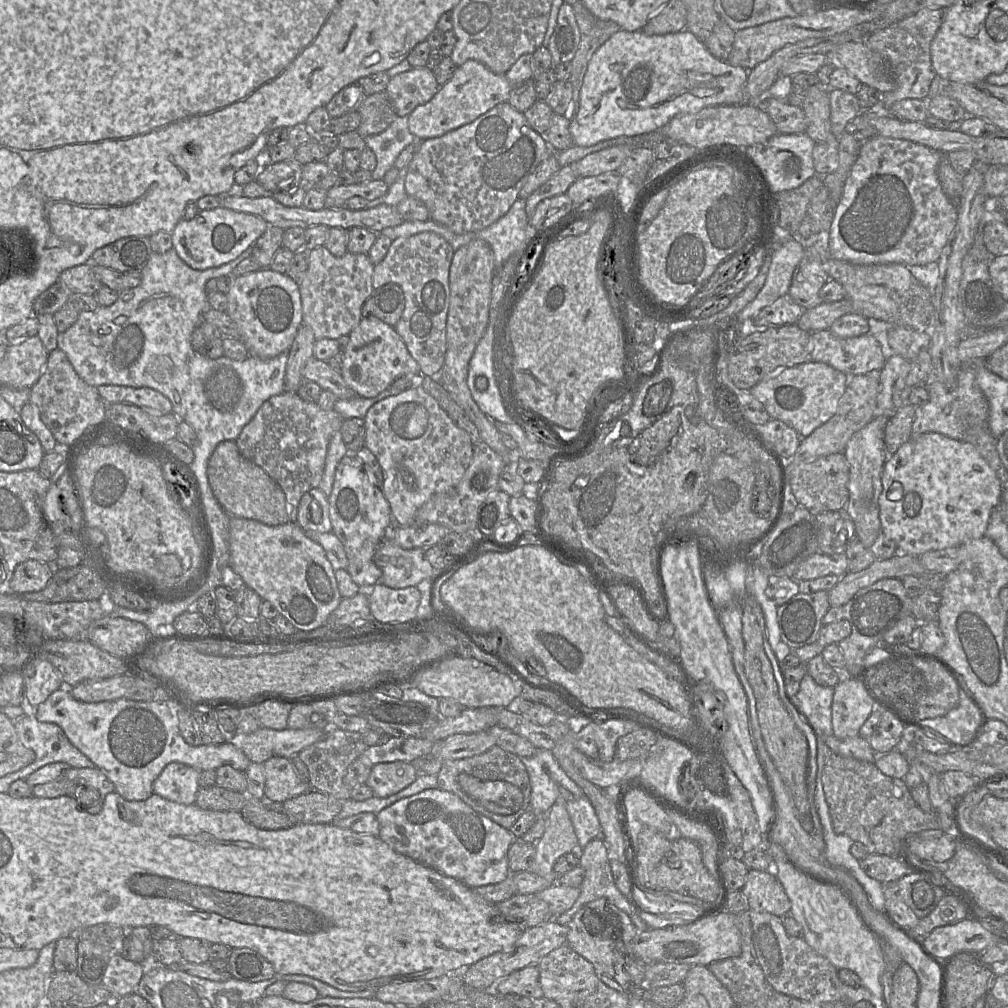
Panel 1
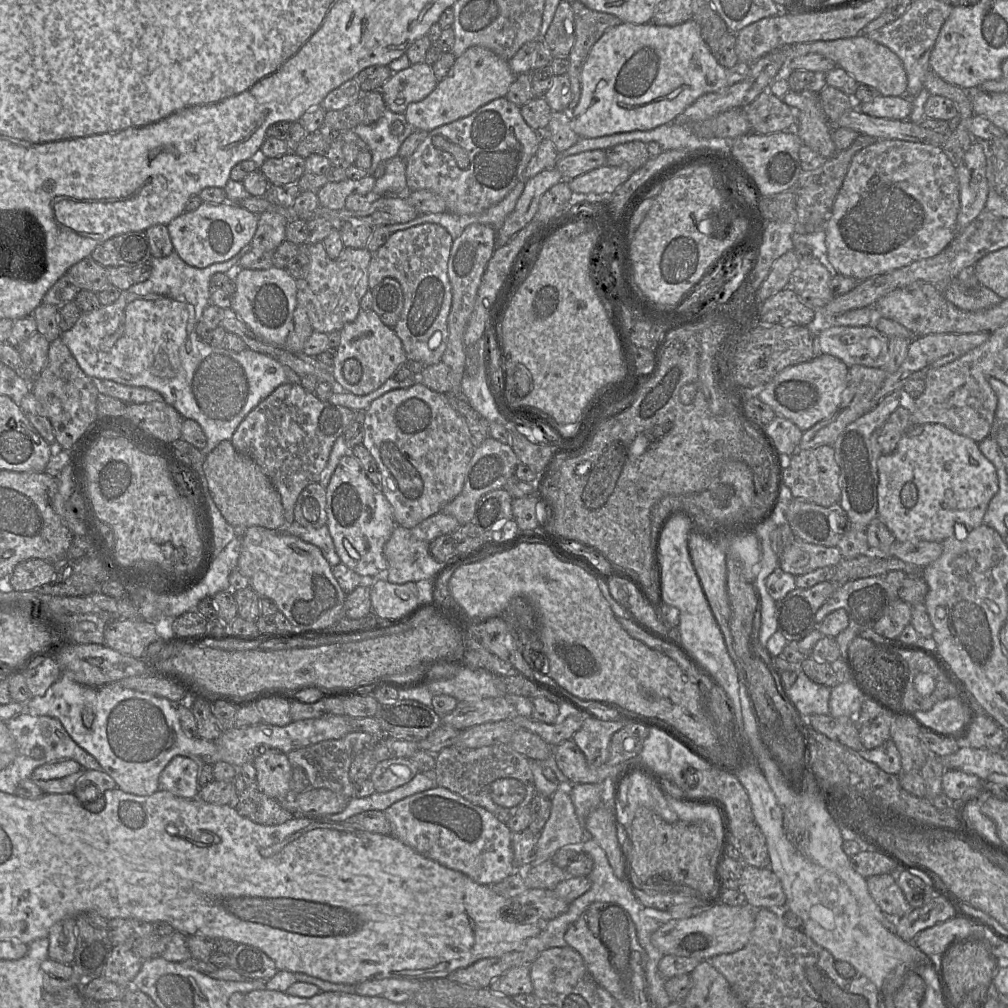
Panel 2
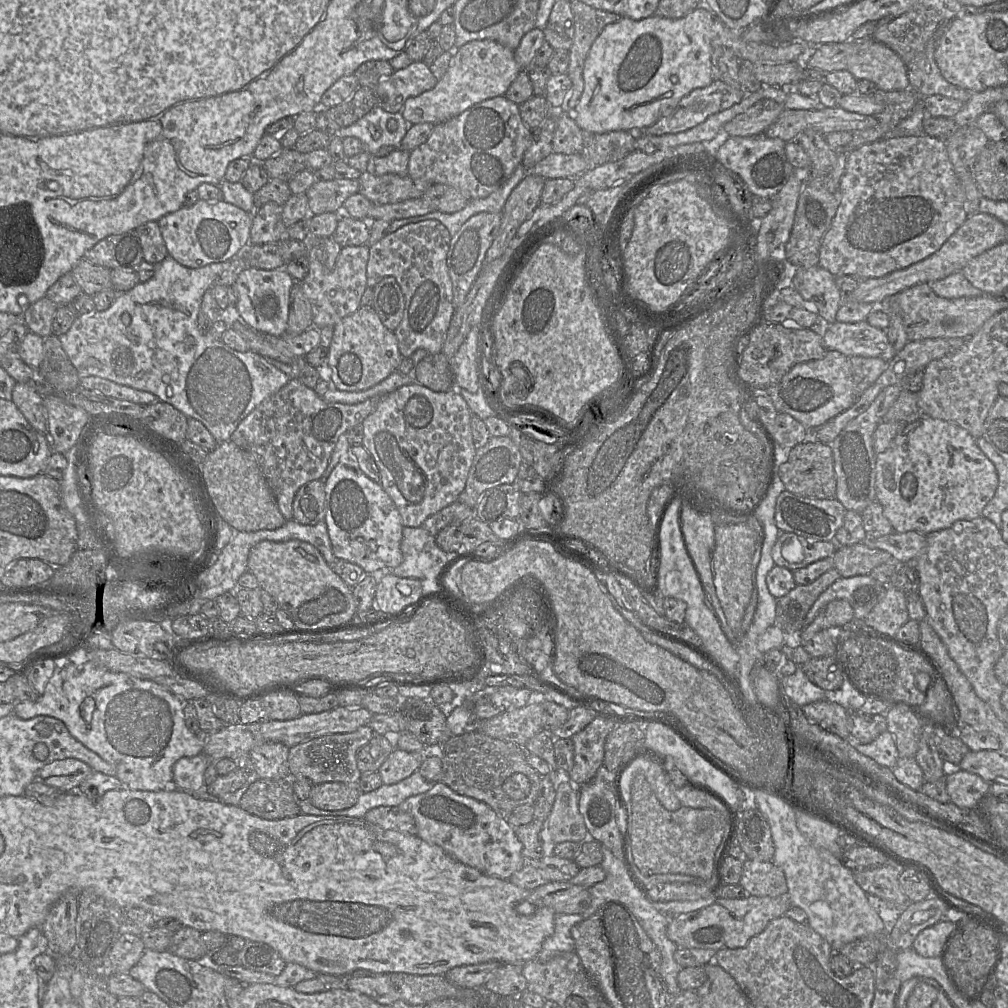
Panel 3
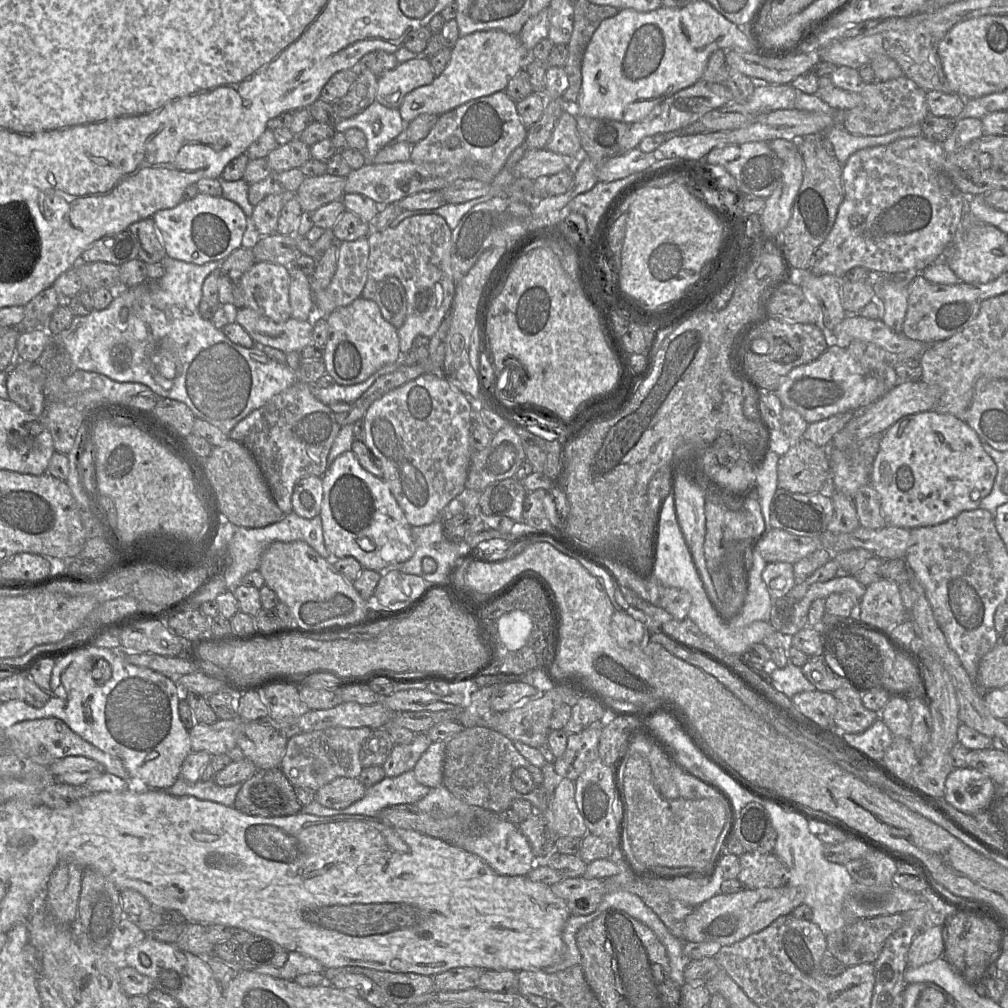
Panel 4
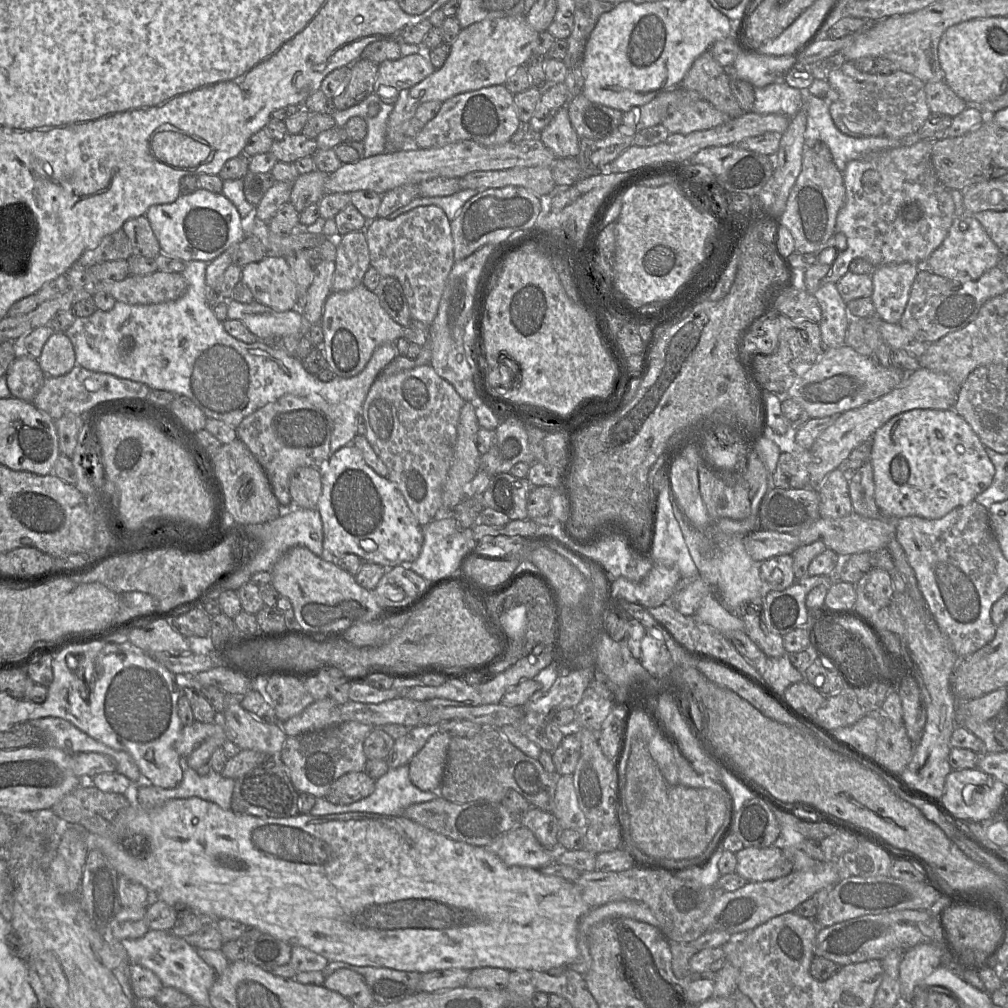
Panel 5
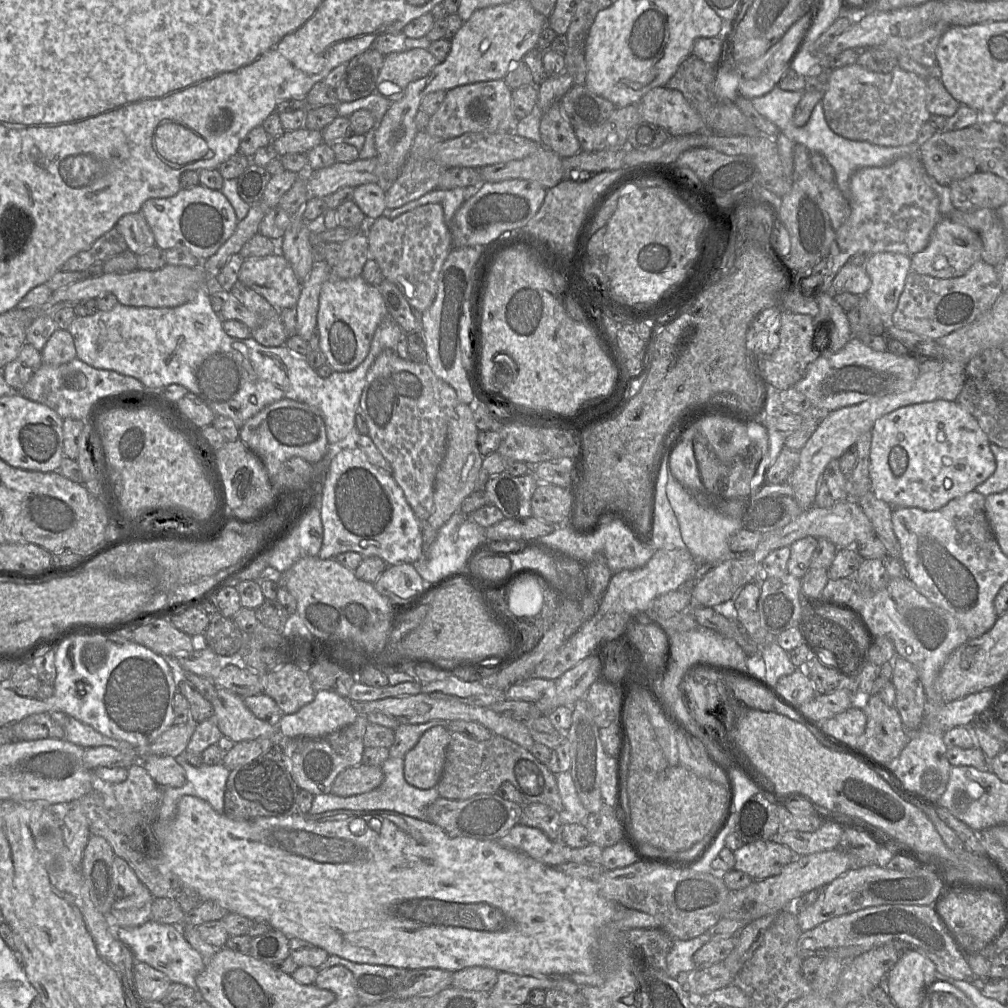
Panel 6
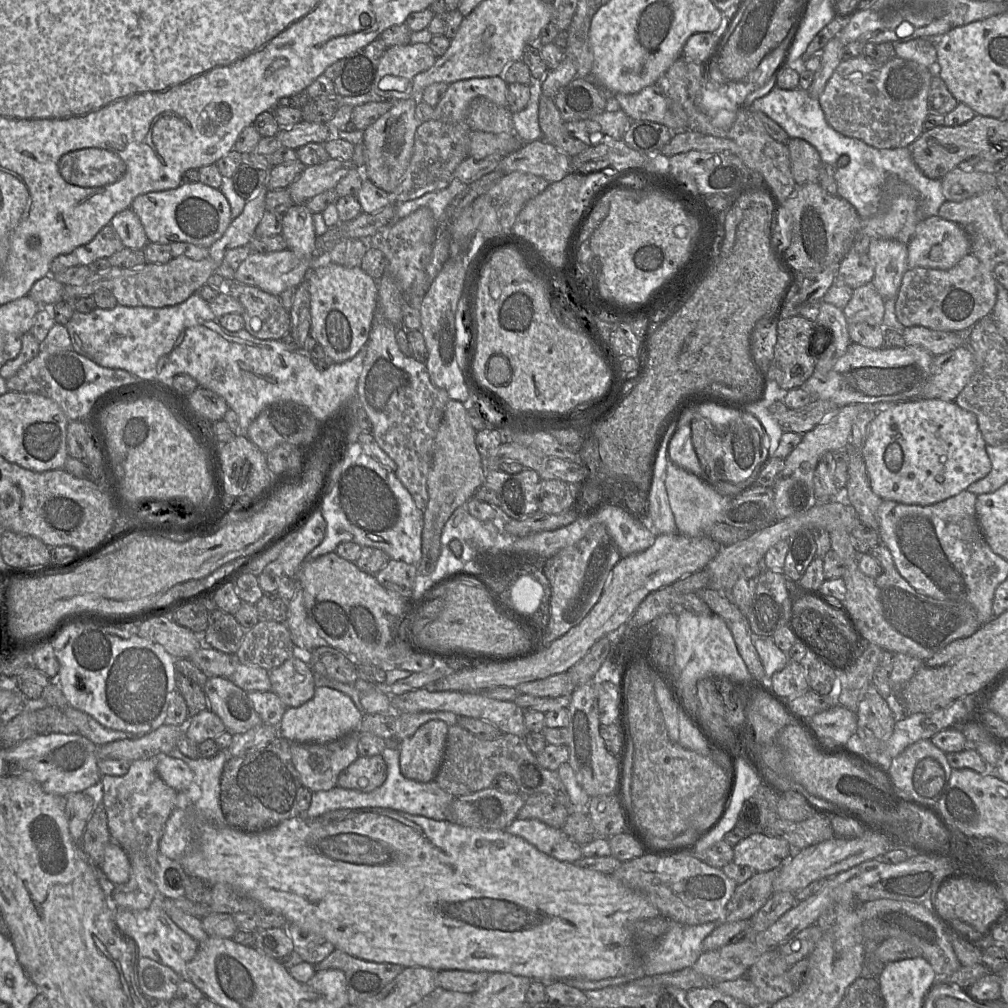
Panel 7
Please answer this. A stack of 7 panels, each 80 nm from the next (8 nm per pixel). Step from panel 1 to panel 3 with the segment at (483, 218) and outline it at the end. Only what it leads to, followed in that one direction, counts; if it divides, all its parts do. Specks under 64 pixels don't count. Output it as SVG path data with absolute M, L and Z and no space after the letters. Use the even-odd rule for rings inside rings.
M505 95L480 102L445 122L434 124L428 139L410 151L408 175L412 179L452 186L468 200L486 198L499 190L522 163L525 151L532 144L532 130L520 115L519 105Z

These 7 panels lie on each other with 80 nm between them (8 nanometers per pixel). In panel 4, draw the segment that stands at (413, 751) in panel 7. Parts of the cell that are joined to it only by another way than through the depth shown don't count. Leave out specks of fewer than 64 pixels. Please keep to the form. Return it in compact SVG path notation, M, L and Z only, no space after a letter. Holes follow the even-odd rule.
M446 741L432 742L422 754L413 772L416 780L430 788L443 784Z

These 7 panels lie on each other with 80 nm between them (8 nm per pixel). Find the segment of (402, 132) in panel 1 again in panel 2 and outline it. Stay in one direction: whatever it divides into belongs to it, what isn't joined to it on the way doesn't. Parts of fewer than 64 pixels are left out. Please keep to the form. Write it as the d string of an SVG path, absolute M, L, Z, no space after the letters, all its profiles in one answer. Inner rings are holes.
M386 108L382 117L373 124L360 124L353 129L368 146L372 155L372 165L367 173L374 174L374 170L380 163L398 155L399 148L404 140L416 130L405 118L404 113L394 113ZM394 121L400 121L404 126L401 135L391 133L391 125Z

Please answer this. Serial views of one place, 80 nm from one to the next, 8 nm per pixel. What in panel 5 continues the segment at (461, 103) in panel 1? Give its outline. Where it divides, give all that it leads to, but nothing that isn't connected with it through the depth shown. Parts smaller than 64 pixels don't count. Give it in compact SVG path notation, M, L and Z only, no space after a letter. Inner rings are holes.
M526 14L485 19L461 29L444 65L414 86L404 89L394 104L387 120L386 151L398 151L409 146L404 125L414 117L418 107L427 101L444 102L465 92L493 85L505 85L509 75L518 67L525 66L534 53L539 33L527 21Z

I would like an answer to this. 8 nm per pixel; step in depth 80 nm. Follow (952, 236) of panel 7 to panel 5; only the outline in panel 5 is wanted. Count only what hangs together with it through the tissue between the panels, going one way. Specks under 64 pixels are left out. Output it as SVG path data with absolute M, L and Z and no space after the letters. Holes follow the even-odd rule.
M973 215L955 217L942 244L928 257L918 270L928 267L928 271L943 278L969 281L981 277L989 269L998 266L1002 254L981 223Z

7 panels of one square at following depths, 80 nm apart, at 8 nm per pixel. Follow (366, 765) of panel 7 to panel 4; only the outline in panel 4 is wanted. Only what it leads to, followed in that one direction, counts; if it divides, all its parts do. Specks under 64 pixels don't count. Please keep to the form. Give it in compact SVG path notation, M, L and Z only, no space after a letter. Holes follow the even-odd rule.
M338 777L315 792L315 799L331 809L350 806L364 797L367 788L358 778Z

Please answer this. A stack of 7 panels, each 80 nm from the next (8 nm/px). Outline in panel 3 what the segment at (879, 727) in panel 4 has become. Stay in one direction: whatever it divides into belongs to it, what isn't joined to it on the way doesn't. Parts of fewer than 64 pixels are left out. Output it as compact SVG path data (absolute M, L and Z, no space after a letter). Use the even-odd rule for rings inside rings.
M884 731L874 741L868 744L860 743L851 734L846 741L858 752L884 767L892 769L899 759L894 737L889 731Z

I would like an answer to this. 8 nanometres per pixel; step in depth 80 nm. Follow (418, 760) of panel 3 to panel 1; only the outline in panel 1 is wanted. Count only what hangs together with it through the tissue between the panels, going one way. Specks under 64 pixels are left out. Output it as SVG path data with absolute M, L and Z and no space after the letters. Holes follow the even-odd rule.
M384 762L371 768L366 784L374 796L385 798L409 786L416 777L417 770L411 762Z

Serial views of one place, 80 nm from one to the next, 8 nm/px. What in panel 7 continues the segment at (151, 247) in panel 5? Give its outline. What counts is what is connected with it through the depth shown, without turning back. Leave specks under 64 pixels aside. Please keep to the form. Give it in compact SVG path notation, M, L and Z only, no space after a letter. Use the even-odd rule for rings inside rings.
M130 208L115 214L110 224L118 233L124 247L144 249L149 242L139 217Z

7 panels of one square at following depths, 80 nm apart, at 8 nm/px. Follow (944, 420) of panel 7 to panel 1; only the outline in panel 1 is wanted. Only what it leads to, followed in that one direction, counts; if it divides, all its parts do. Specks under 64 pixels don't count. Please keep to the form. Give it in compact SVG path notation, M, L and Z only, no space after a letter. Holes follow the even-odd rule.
M929 432L919 436L912 436L893 455L889 455L882 473L883 490L879 497L880 521L882 533L893 540L901 554L920 556L926 552L959 547L967 541L985 536L992 510L1001 499L1001 483L994 470L971 443L956 440L940 433Z

